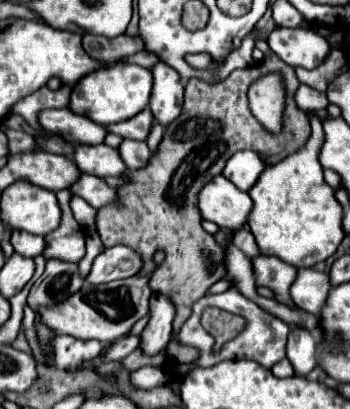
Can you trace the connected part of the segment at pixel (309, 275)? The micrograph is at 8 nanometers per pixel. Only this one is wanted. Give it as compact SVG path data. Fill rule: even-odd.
M300 268L298 278L292 284L294 302L300 304L300 308L304 308L306 312L318 316L328 297L330 286L328 274L316 272L312 268Z

